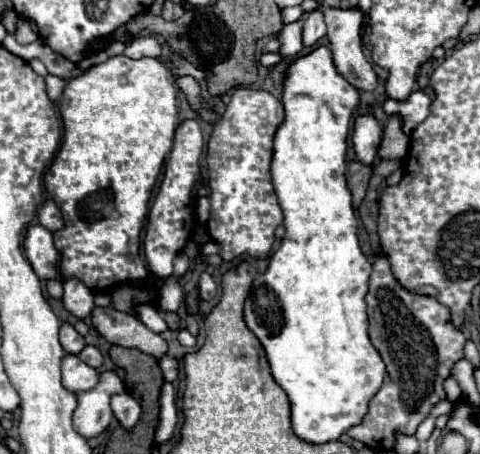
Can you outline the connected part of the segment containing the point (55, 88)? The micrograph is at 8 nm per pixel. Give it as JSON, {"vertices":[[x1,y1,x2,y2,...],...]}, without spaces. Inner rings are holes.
{"vertices":[[47,75,45,81,47,81,47,95,49,95,49,99,51,101,59,99,63,95,63,89,65,89,67,81,61,79,61,77,57,77,57,75]]}

